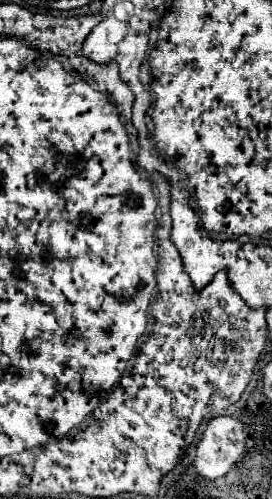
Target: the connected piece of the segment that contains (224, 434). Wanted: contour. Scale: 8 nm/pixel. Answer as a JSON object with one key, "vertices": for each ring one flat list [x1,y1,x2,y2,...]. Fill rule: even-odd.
{"vertices":[[213,417,197,443,195,471,205,479,223,477,245,455,247,435,235,417]]}

